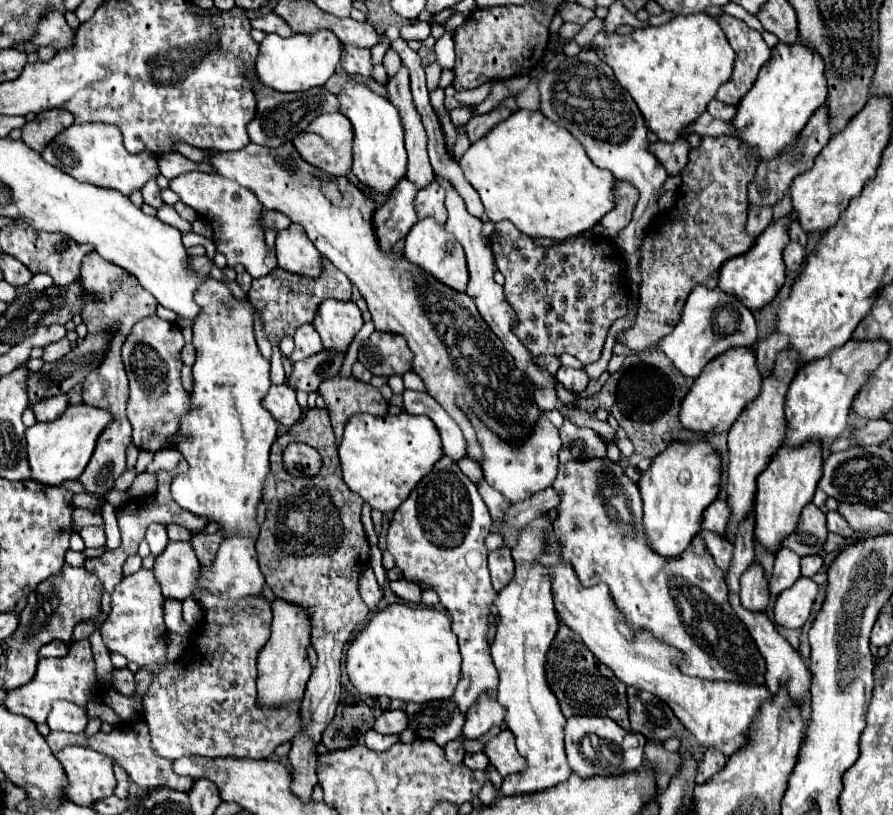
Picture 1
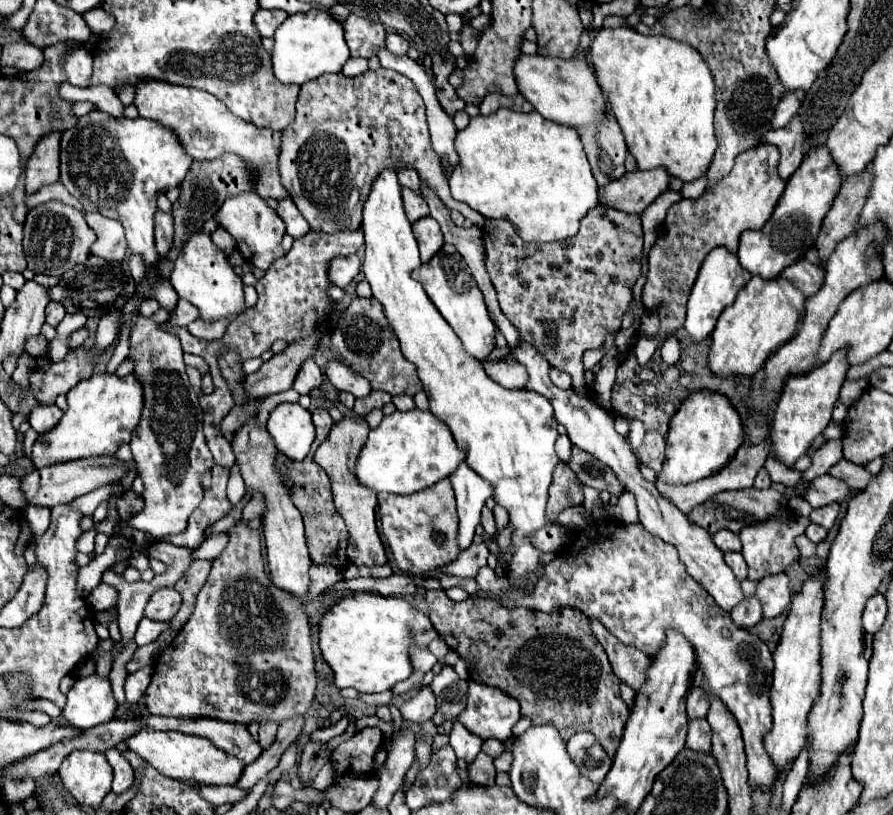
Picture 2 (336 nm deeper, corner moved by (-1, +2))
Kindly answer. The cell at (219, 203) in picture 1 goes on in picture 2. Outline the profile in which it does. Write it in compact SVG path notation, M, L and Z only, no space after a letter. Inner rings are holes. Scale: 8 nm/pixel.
M256 193L228 197L224 201L224 205L220 207L220 211L216 213L216 221L220 223L220 227L224 227L236 239L238 251L254 267L266 271L272 261L276 261L284 255L284 249L282 249L282 237L286 235L284 221Z

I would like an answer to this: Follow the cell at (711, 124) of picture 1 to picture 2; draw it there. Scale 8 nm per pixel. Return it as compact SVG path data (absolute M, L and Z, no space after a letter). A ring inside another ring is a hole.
M790 91L790 93L784 93L784 97L780 99L778 103L778 111L774 115L774 129L778 127L784 127L798 111L800 103L804 99L804 91Z

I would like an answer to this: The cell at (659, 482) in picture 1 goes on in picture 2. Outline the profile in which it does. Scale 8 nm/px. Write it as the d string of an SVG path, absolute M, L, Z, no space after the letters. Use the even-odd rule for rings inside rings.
M716 391L690 393L670 419L670 429L666 435L666 461L658 479L672 485L686 485L714 475L744 443L742 435L742 419L726 395Z

